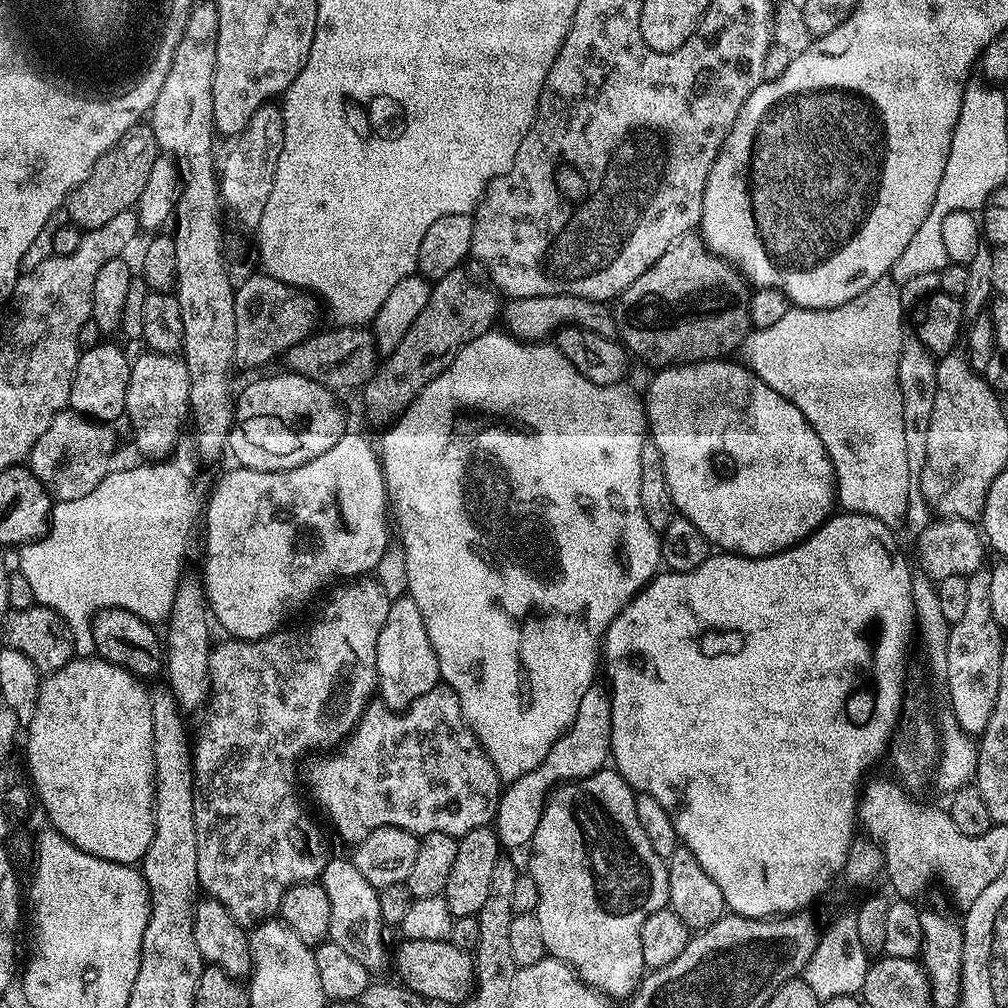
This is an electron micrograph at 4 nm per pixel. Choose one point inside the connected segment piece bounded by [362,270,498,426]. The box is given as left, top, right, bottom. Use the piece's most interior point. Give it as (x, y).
(459, 310)

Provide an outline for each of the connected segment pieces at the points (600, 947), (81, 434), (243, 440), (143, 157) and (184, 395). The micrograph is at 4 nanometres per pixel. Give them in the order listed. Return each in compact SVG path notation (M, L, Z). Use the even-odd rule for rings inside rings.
M601 770L584 780L573 780L559 788L548 797L544 806L542 822L538 822L538 830L534 830L534 838L530 845L532 851L532 868L530 874L534 882L538 882L538 906L535 913L538 926L542 926L542 942L545 953L553 960L561 960L569 964L584 983L596 989L601 996L623 1001L631 997L632 993L640 987L640 981L646 975L642 962L642 926L646 926L646 918L668 904L668 865L658 854L654 854L654 846L650 846L650 838L646 838L646 830L642 830L638 822L636 809L637 793L620 777L615 770Z
M71 410L59 412L54 422L46 426L42 438L34 442L26 464L49 496L56 500L82 498L90 494L90 490L94 490L108 472L113 471L112 451L116 448L116 436L108 428L111 427L107 423L90 420Z
M281 371L281 376L264 376L244 389L239 389L234 400L234 423L232 433L228 436L227 451L232 452L235 463L241 468L250 470L266 470L281 472L287 468L297 468L318 454L326 454L334 442L338 442L346 434L344 428L344 412L335 400L333 389L322 386L310 378L302 378L297 372Z
M141 122L130 126L130 130L118 138L116 145L109 152L104 152L102 158L98 158L90 170L90 178L86 178L86 182L82 182L69 194L66 201L69 221L77 228L87 230L102 226L110 222L110 218L135 209L157 155L158 145L151 123Z
M144 350L140 357L131 361L130 386L126 386L127 419L132 419L132 432L136 435L136 448L141 457L160 462L176 448L180 431L190 416L190 378L188 367L179 355Z

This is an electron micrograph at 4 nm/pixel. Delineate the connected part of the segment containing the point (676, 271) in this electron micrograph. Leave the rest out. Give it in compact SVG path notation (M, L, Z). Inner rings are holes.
M689 234L670 246L646 274L616 297L612 316L616 320L619 339L635 359L637 356L655 366L696 364L699 360L719 360L739 349L750 331L749 295L750 288L744 277L727 260L708 251L699 235Z

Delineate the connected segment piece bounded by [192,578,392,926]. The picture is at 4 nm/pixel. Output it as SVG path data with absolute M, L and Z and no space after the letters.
M352 578L347 582L337 583L327 593L329 596L325 598L324 605L305 624L296 624L293 628L281 626L268 636L257 640L224 638L224 641L221 644L219 641L208 654L208 696L202 708L204 717L200 720L200 729L197 732L195 729L192 744L194 826L198 830L198 882L205 897L218 901L242 925L255 926L275 917L279 913L286 890L290 890L296 884L319 881L322 870L329 862L330 853L324 845L323 838L320 837L320 828L308 817L308 812L304 809L299 794L296 793L296 759L307 752L316 752L319 748L343 745L355 731L360 716L377 691L376 643L378 634L382 634L382 626L386 622L386 614L390 610L392 600L378 581L368 579L372 578Z

